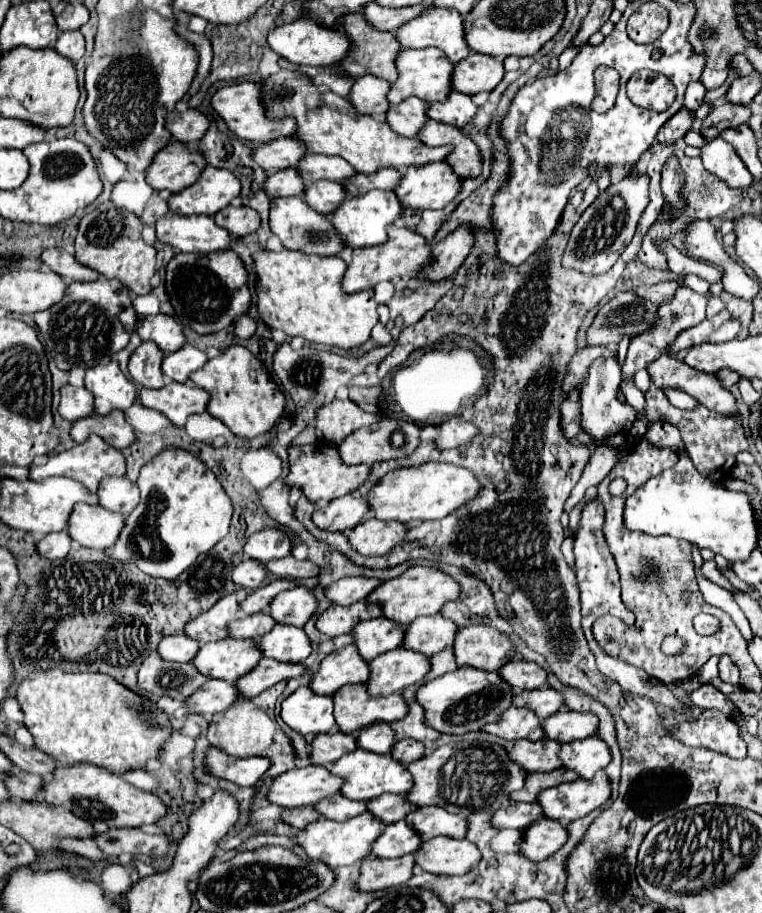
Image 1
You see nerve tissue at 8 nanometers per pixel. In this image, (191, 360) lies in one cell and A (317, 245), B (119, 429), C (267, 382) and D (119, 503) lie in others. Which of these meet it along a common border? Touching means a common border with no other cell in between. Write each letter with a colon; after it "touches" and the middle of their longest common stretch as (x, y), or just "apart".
A: apart
B: apart
C: touches (197, 369)
D: apart

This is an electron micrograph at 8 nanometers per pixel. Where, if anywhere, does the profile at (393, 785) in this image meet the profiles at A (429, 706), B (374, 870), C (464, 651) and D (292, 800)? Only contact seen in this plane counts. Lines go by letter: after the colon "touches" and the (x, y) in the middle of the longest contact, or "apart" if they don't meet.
A: apart
B: apart
C: apart
D: touches (337, 776)

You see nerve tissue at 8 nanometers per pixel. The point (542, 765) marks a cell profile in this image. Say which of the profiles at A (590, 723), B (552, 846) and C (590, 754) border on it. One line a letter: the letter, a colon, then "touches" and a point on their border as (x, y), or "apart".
A: touches (553, 739)
B: apart
C: touches (558, 756)

